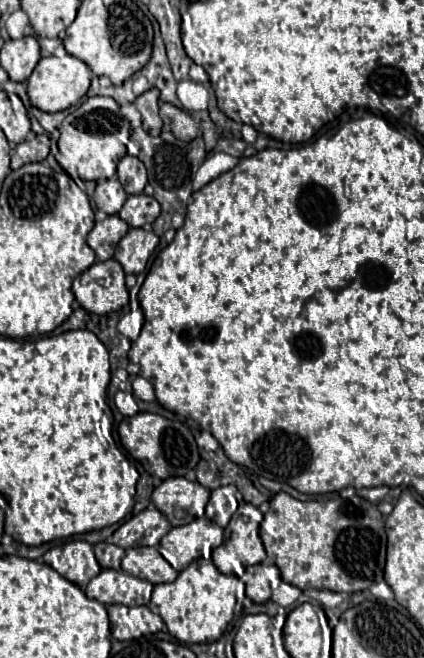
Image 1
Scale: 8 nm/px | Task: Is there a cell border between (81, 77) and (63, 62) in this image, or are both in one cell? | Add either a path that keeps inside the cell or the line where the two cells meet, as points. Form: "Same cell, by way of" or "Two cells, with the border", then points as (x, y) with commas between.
Same cell, by way of (81, 68)

